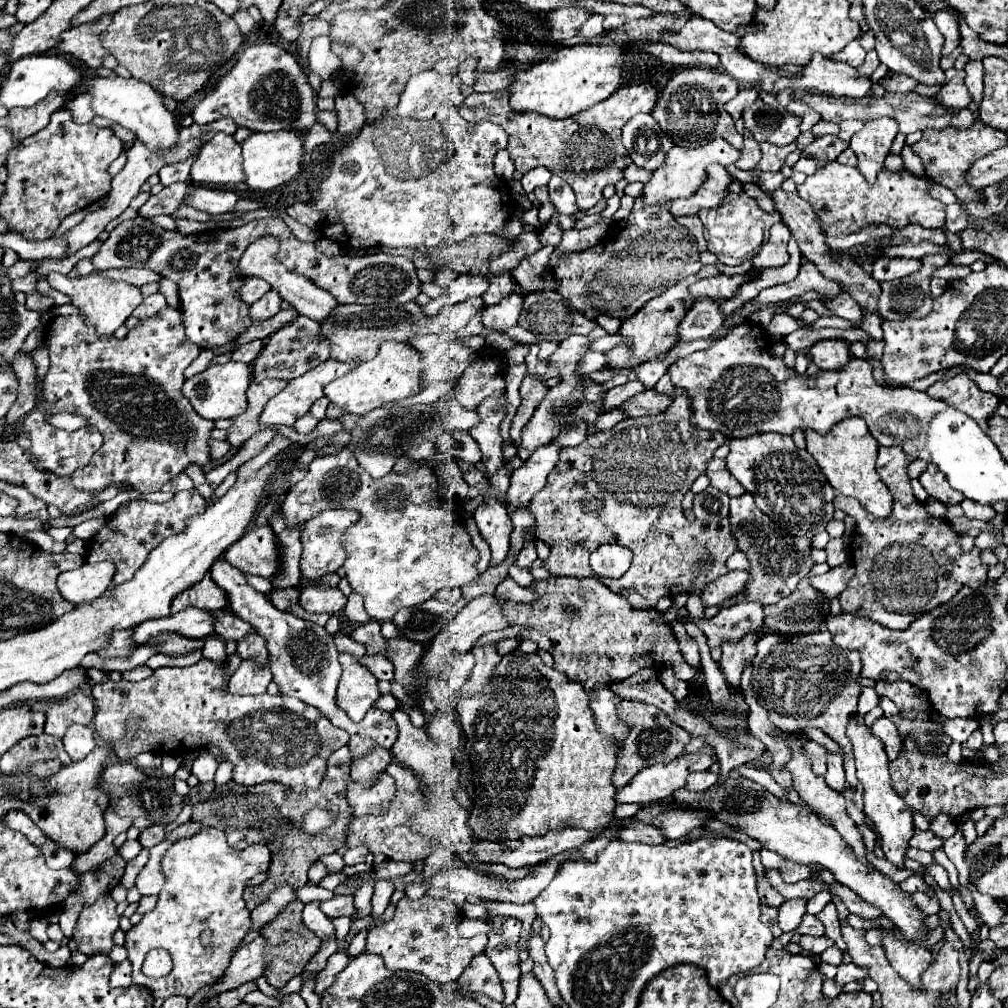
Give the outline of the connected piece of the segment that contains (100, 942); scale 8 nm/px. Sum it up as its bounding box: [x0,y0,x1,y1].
[73,895,119,955]

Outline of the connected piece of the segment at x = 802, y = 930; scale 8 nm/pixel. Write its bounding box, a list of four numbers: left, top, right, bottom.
[795,913,825,937]

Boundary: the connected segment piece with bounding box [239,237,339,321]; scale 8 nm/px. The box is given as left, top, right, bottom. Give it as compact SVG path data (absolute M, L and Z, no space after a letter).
M261 237L257 239L241 257L239 261L239 275L243 277L261 277L265 279L271 287L277 289L279 297L287 303L291 303L301 315L305 317L311 317L315 321L325 321L327 317L331 317L333 309L339 305L335 301L335 297L323 289L319 289L317 285L313 285L309 279L297 275L297 273L291 273L289 269L285 269L279 259L277 259L277 249L279 249L279 241L275 237Z

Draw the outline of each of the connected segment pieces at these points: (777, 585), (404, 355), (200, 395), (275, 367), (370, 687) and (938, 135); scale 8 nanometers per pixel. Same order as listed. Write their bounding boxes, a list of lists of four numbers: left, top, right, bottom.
[[729,493,815,607],[325,341,425,415],[183,361,251,419],[251,317,329,381],[337,653,379,721],[911,123,1007,207]]

